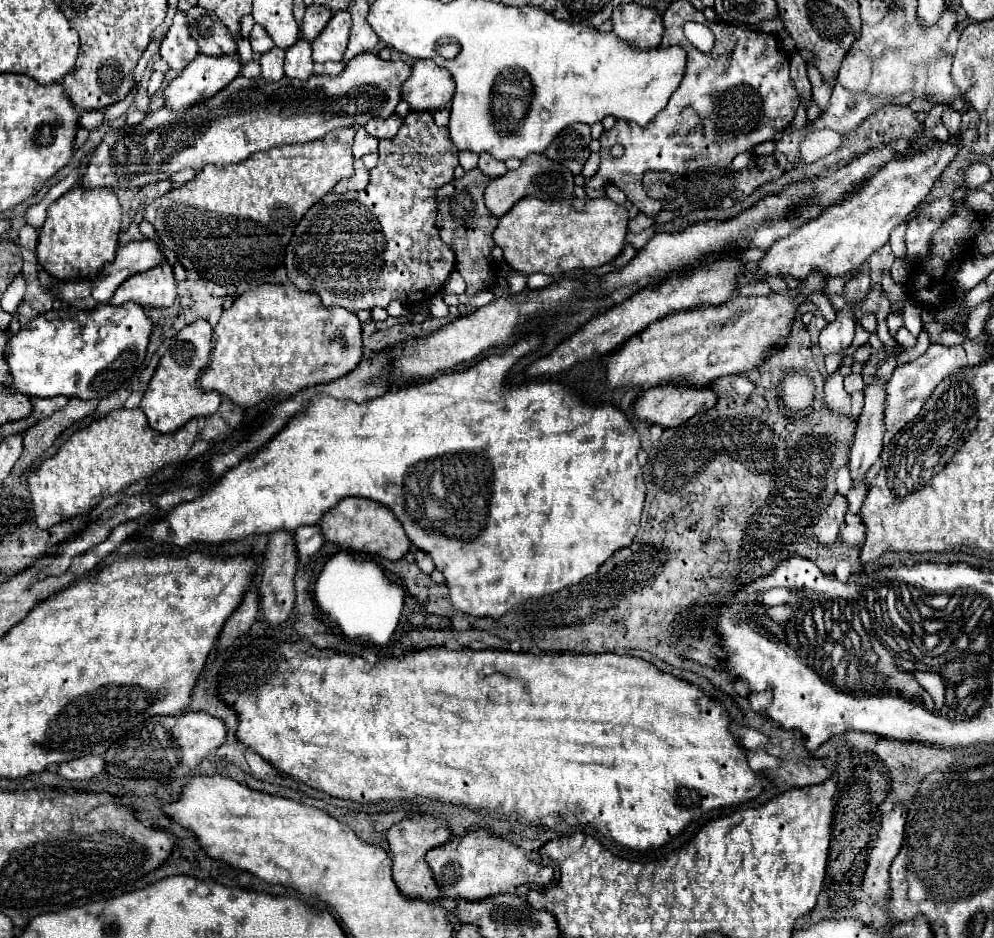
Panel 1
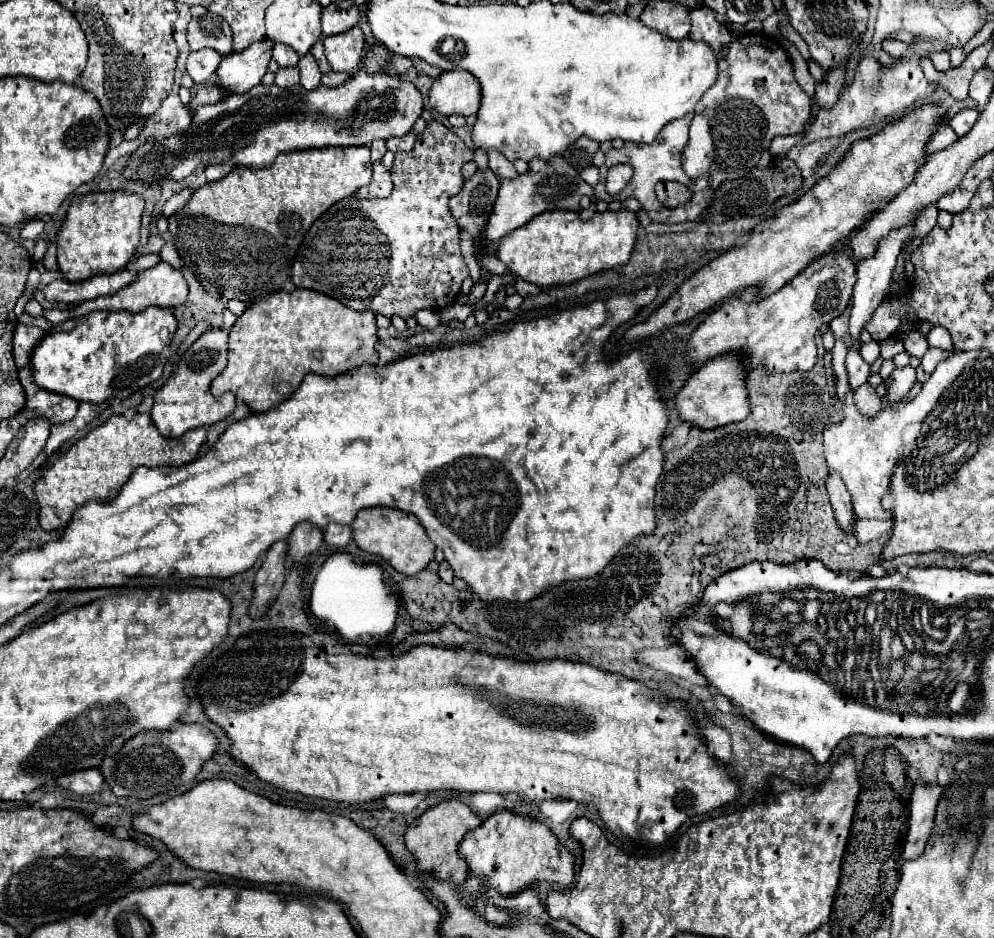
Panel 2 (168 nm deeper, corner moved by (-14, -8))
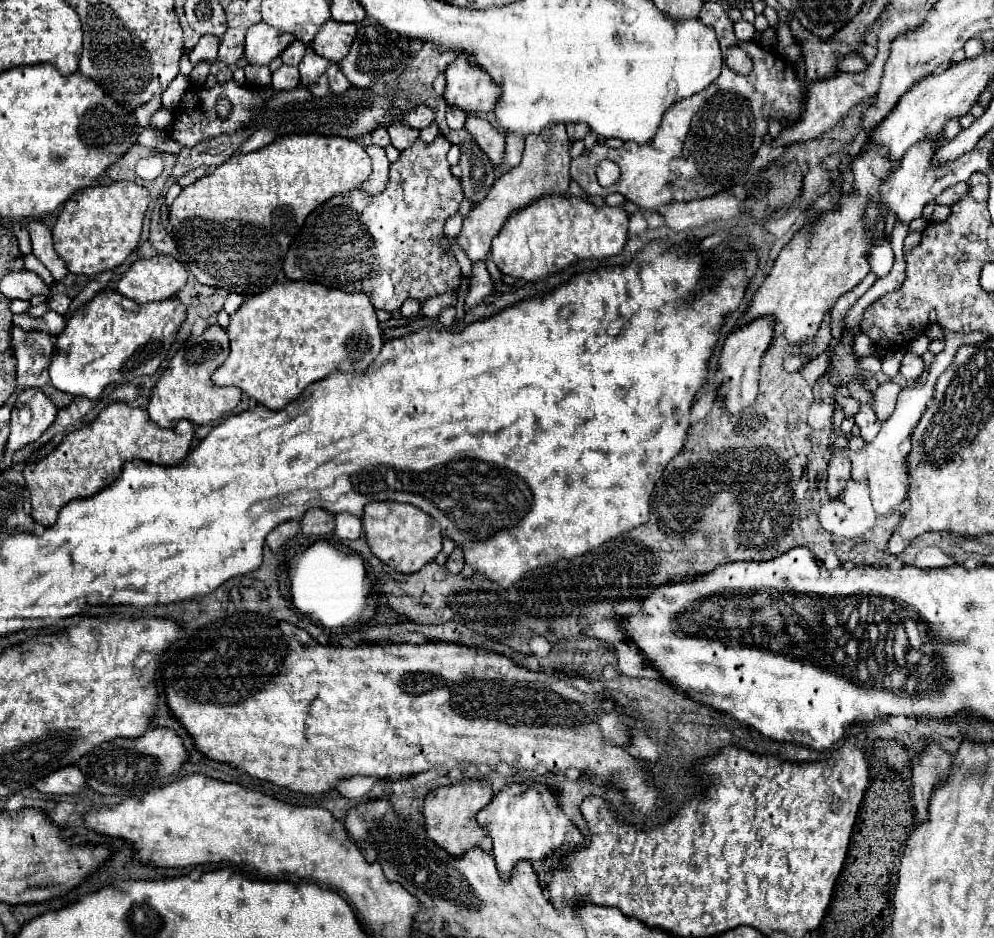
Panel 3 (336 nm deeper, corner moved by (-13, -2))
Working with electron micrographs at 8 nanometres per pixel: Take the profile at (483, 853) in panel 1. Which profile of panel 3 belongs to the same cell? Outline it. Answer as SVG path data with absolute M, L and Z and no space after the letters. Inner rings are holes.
M512 784L502 788L492 802L478 814L478 824L490 834L494 842L494 860L500 876L506 880L520 860L544 860L552 852L568 846L574 850L584 842L580 830L558 810L554 790L544 784Z

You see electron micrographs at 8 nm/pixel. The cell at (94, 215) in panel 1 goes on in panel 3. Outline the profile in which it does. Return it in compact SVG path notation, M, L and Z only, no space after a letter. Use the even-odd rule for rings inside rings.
M110 182L106 186L90 186L80 192L76 192L72 198L66 200L62 214L58 216L54 228L52 228L52 238L54 238L54 248L56 254L66 262L66 268L72 274L84 274L84 276L96 276L106 270L114 270L120 266L138 246L140 242L140 232L142 232L142 218L144 212L150 204L150 194L146 188L142 188L136 182Z

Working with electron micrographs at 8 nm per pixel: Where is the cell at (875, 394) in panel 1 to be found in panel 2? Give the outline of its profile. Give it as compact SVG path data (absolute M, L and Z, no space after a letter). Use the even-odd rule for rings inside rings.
M895 368L887 380L887 392L909 392L915 384L915 368Z

